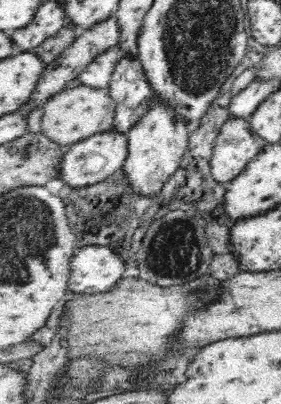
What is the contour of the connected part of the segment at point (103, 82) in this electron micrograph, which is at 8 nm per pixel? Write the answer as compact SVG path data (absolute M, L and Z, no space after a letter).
M116 48L98 54L98 57L91 61L83 69L82 73L78 75L79 83L91 86L92 88L109 86L119 59L120 54Z

